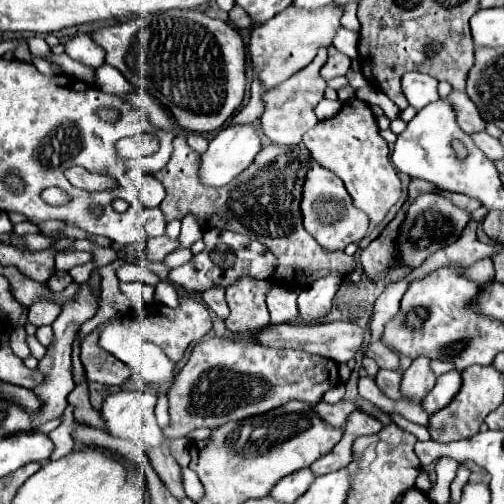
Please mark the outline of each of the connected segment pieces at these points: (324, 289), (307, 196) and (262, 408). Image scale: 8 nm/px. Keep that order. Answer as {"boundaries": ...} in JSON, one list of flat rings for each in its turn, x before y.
{"boundaries":[[[332,271,324,277,316,279,308,289,304,289,298,295,298,309,306,323,310,323,318,317,324,317,330,311,332,297,338,291,340,283,342,283,342,275]],[[316,163,306,175,300,209,306,231,312,233,314,239,328,251,342,251,350,243,360,243,360,239,368,231,368,217,352,205,352,199,348,197,348,191,344,189,342,181]],[[210,333,192,347,186,365,168,389,170,427,164,429,164,435,182,437,200,427,218,429,228,421,242,421,276,409,290,399,316,405,338,383,338,363,326,357,316,357,300,349,266,347,260,345,256,335,226,339]]]}

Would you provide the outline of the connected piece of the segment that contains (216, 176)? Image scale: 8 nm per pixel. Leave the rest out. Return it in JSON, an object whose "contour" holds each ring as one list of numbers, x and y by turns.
{"contour":[[228,125,202,155,200,179,206,185,220,187,238,177,258,155,260,135,256,125]]}

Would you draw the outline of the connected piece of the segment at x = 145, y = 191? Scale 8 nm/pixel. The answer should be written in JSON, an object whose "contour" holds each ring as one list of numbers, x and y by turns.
{"contour":[[138,179,136,189,138,189,138,197,144,207,158,207,166,195,158,179]]}

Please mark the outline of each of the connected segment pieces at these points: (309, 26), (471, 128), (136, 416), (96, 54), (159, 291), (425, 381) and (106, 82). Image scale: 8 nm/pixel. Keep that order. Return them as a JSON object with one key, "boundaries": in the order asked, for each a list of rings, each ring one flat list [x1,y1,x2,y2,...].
{"boundaries":[[[324,5,320,9,294,9,288,7,276,13,264,25,258,25,250,37,250,57,258,79,268,87,276,87,290,75,306,67,320,47,330,47,336,31,340,29,340,17,344,15,344,5]],[[452,91,448,97,452,99,452,105,456,109,456,115,464,133,472,135,478,131,486,131,486,121,480,117,476,105,464,91]],[[120,391,104,399,100,415,110,435,160,447,160,443,166,443,166,437,154,419,156,401,158,397,152,391]],[[74,35,66,41,66,53,90,67,100,67,104,63,104,49,92,41,90,35]],[[160,281,156,285,156,293,154,293,154,301,164,303,168,307,178,307,178,293,174,289,174,285,170,281]],[[418,357,412,361,412,365,404,371,402,377,402,393,404,397,410,397,410,401,422,401,422,397,436,385,436,375,430,367,430,357]],[[102,65,100,69,96,69,96,85,106,91,106,93,126,93,126,91,134,91,134,87,122,77,122,73,118,69,114,69,112,65]]]}

